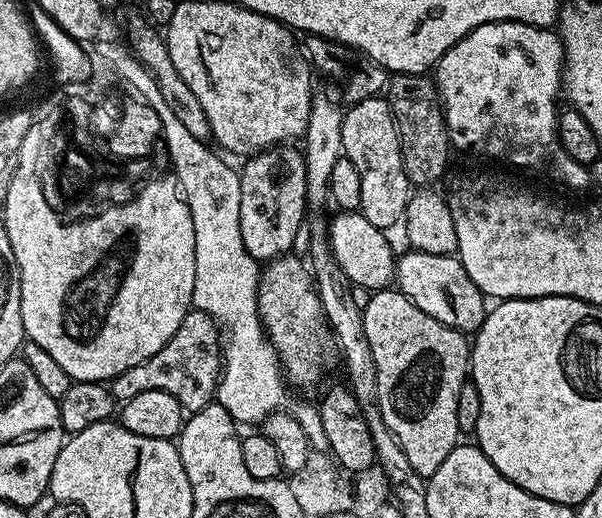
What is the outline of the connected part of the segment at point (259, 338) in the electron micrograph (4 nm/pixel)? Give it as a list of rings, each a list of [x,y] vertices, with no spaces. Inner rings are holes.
[[[99,39],[94,49],[95,57],[110,64],[117,74],[128,82],[137,94],[149,106],[154,108],[160,118],[163,143],[170,156],[172,175],[178,181],[178,187],[186,198],[186,205],[192,214],[192,227],[196,230],[196,286],[192,286],[192,305],[197,311],[208,314],[216,322],[218,337],[222,340],[222,375],[218,378],[216,402],[228,410],[228,414],[239,425],[261,425],[274,412],[283,407],[286,400],[288,385],[282,375],[282,364],[278,361],[278,352],[266,336],[262,328],[262,319],[258,313],[258,278],[260,275],[259,261],[253,260],[244,250],[244,238],[240,238],[240,175],[234,172],[212,152],[205,141],[193,137],[184,122],[180,121],[171,110],[168,102],[156,86],[155,79],[147,72],[147,68],[135,57],[129,47],[121,41]]]

